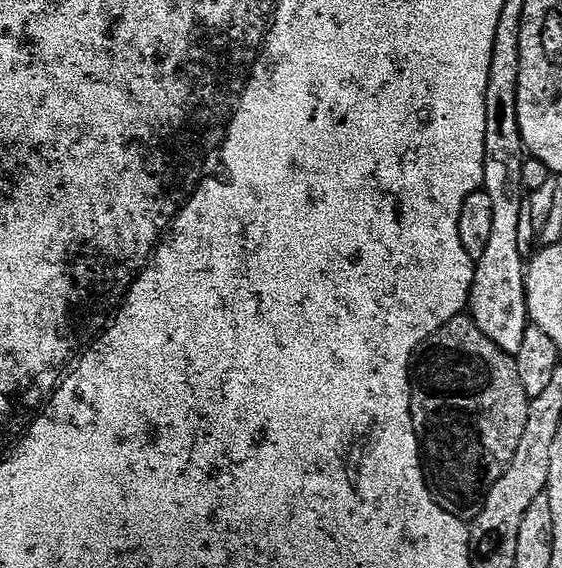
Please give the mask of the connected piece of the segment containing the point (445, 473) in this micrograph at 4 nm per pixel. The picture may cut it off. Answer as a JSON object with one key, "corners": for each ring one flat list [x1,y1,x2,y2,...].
{"corners":[[463,314,452,318,452,322,444,322,444,326,440,326,440,330,436,330,436,334,428,337,414,353,410,366,410,413,418,444,422,447,422,467,426,473,426,485,445,507,453,511,454,515,473,518,482,513,482,507,488,498,490,487,502,477,504,470,508,470,508,466,516,454,516,446,520,446,520,438,524,435,524,426,528,426,530,402,531,399,520,380,515,357,500,350,500,346,496,346,496,342,492,342,492,338,488,338,488,334,484,334,484,330,480,330,480,326,476,326,476,322,470,319,469,315]]}

